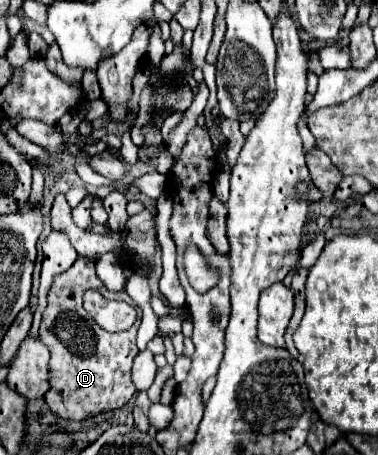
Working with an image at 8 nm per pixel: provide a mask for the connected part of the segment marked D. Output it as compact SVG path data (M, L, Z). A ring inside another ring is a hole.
M78 256L78 260L60 276L48 294L48 306L42 314L40 340L50 350L50 392L44 396L54 414L66 420L88 420L106 410L116 410L128 404L136 394L132 382L132 360L138 354L136 332L141 324L142 309L127 293L110 293L94 270L94 260ZM97 289L109 300L123 300L138 310L138 322L126 332L108 332L90 318L82 306L82 294Z

